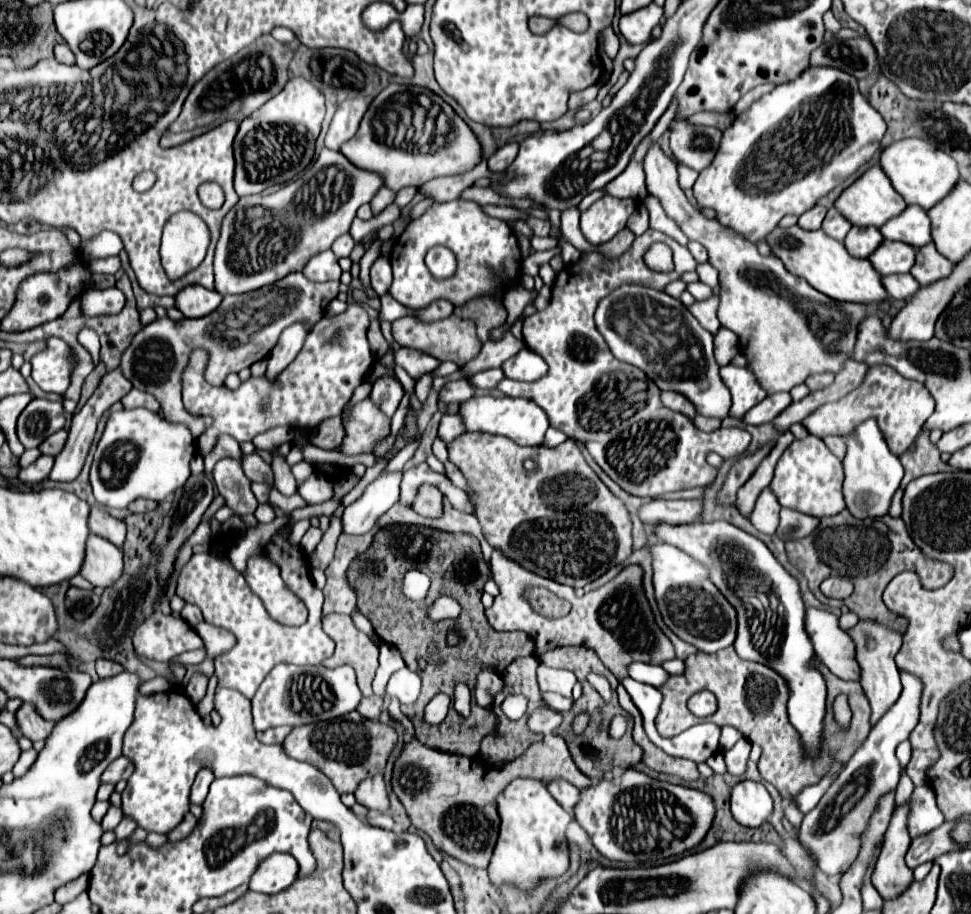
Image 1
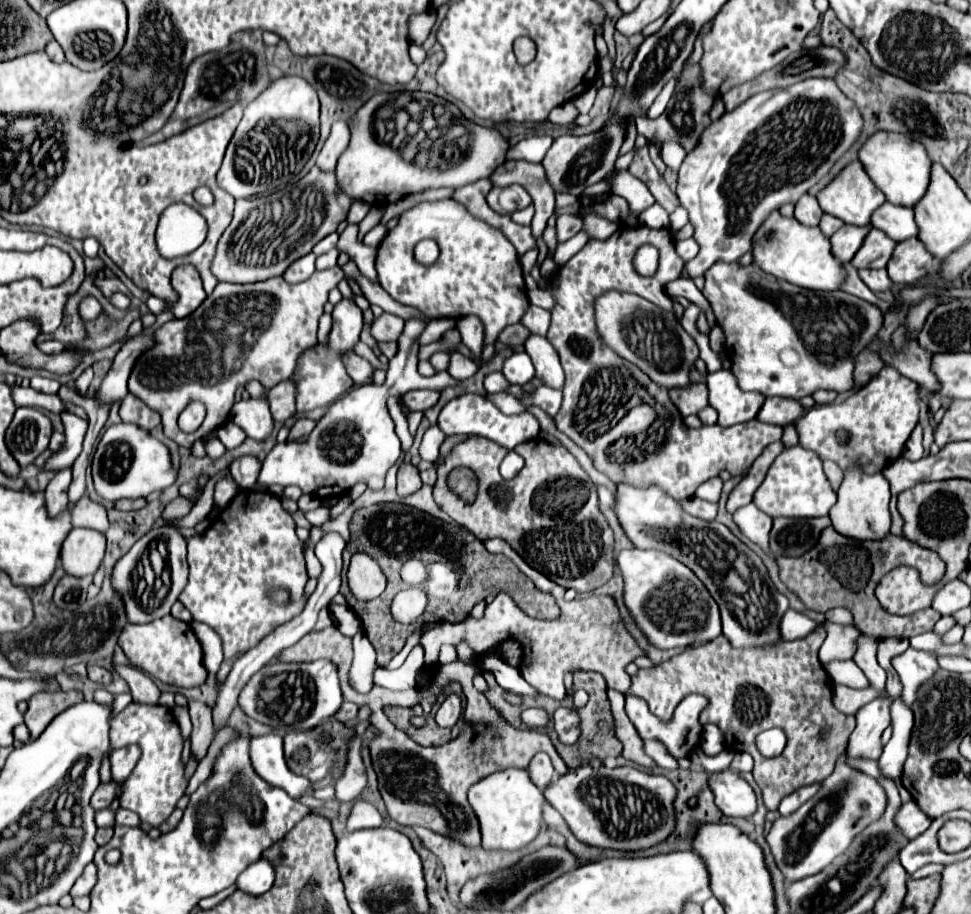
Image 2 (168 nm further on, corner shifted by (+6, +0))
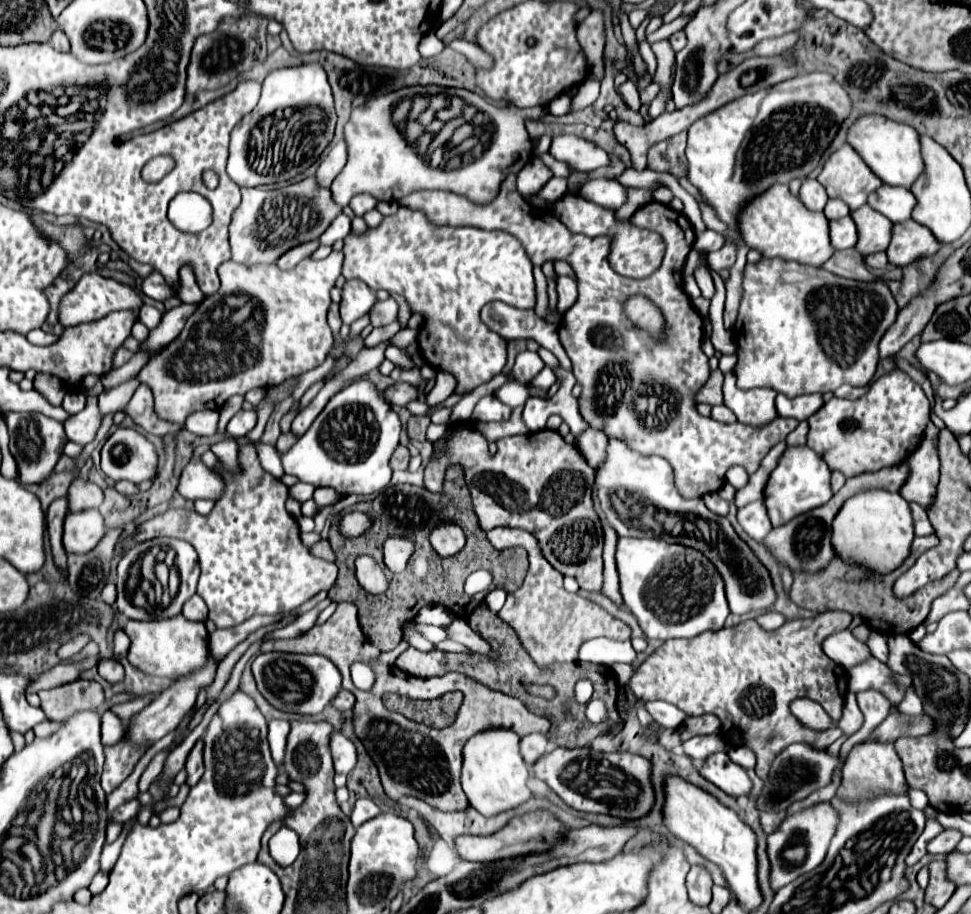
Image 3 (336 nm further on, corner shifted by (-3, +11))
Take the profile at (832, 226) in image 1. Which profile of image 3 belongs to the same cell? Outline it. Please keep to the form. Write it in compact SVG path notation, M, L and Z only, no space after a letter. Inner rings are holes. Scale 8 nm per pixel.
M829 199L829 203L827 203L827 207L825 207L825 215L827 215L827 219L841 219L841 217L845 217L845 215L849 215L851 211L849 211L849 207L841 201L841 199Z

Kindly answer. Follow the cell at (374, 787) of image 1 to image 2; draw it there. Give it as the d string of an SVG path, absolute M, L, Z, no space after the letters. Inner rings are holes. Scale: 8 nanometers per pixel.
M356 734L350 740L350 748L346 754L346 764L344 764L344 772L342 776L334 782L334 790L336 790L336 798L340 802L350 802L354 798L360 796L360 792L364 790L368 778L364 772L364 764L360 758L360 736Z

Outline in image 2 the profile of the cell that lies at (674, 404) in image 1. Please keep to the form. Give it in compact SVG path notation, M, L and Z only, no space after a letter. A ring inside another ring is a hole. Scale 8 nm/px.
M702 380L698 384L690 384L690 386L684 386L684 388L672 388L670 398L684 418L690 416L690 414L698 414L702 408L708 406L706 382Z

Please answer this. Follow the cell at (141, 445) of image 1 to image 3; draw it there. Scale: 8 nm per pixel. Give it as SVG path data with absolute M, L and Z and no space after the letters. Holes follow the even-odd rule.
M119 427L101 449L101 469L113 481L151 481L157 465L155 445L133 427Z

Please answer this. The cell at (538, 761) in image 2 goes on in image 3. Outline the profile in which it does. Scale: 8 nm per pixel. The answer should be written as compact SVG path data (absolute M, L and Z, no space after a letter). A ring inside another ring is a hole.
M531 733L521 739L521 755L529 767L533 767L535 761L539 761L539 757L549 751L549 747L549 739L541 733Z

